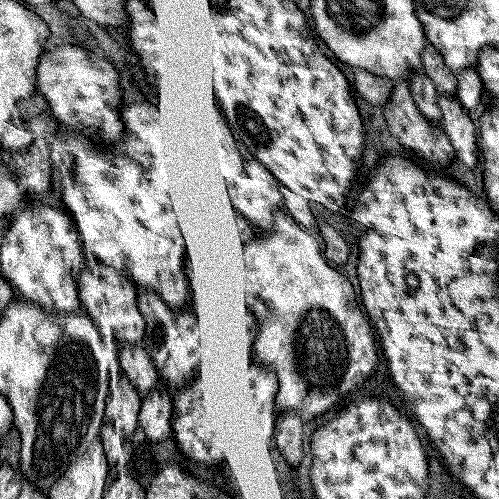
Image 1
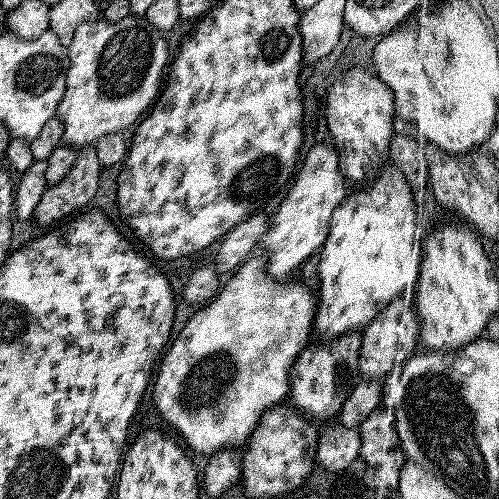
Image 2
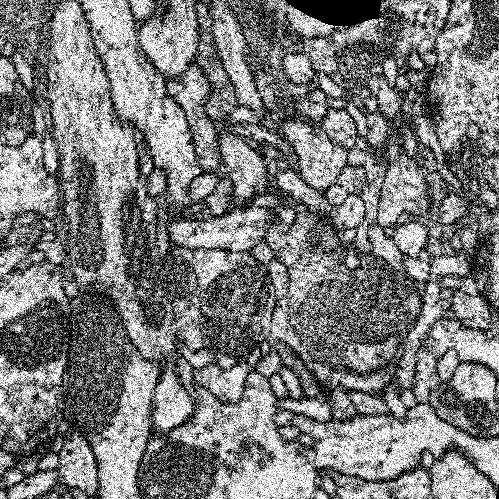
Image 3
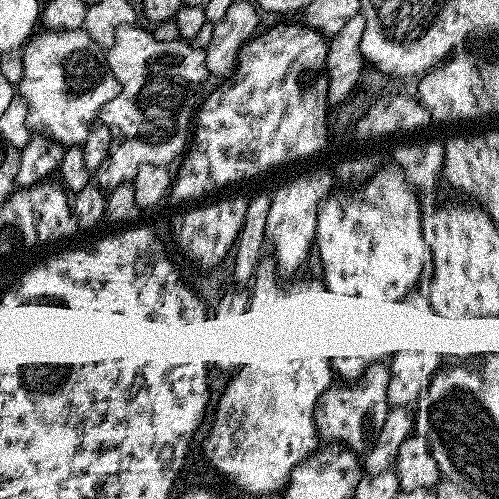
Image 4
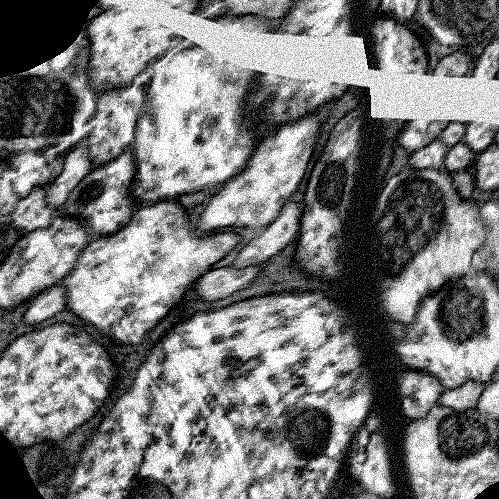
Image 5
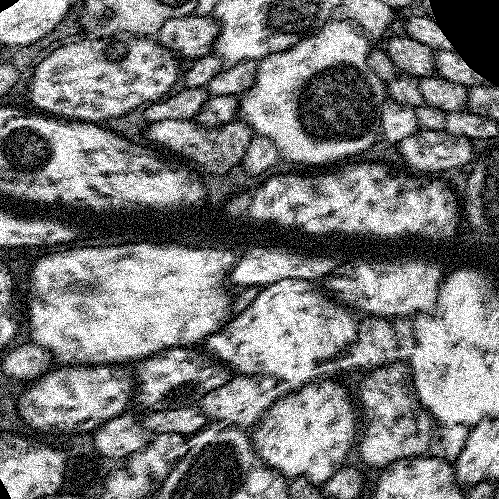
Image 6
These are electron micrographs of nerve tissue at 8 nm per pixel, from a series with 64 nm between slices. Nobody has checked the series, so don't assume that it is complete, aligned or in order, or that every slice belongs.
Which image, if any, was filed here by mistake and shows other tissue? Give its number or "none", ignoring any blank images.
3

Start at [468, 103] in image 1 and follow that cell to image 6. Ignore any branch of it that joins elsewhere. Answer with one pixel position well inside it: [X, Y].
[204, 68]

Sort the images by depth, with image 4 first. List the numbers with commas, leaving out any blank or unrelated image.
4, 5, 6, 2, 1

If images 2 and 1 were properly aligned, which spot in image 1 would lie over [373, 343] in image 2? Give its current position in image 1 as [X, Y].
[131, 313]

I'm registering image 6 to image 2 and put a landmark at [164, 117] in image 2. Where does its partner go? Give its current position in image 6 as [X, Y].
[315, 188]

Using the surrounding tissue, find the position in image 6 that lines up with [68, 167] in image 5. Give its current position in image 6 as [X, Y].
[174, 431]

